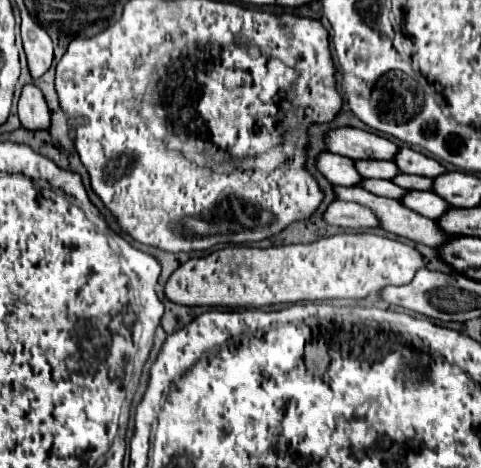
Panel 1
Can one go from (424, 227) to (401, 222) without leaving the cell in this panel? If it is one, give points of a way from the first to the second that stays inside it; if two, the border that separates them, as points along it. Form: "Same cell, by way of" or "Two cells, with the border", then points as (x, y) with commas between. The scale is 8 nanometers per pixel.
Same cell, by way of (411, 234)

